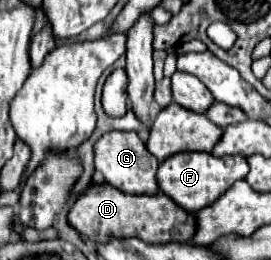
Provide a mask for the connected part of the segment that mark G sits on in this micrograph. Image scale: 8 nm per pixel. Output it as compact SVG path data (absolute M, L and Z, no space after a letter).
M109 131L105 133L93 147L93 161L95 161L95 169L105 177L105 181L113 187L117 187L119 191L127 191L127 193L141 193L141 195L153 195L157 193L157 167L159 161L147 151L145 143L137 137L135 131Z

